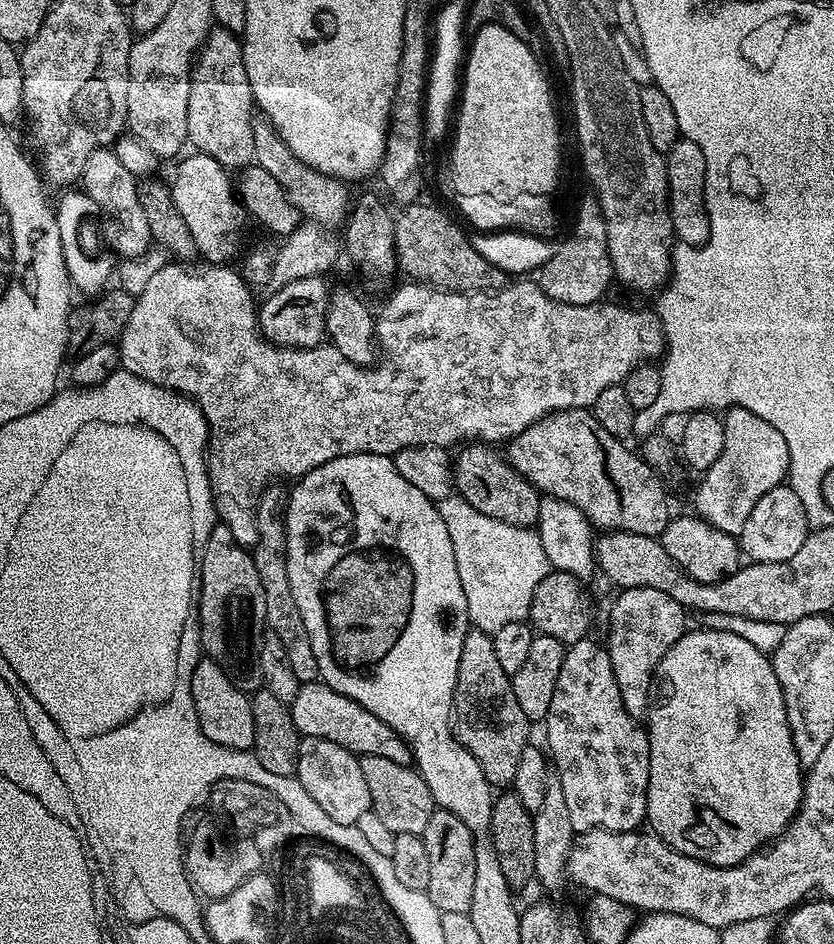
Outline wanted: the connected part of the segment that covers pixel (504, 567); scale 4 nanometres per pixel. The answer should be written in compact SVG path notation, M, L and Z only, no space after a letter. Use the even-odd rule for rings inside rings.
M459 494L447 496L438 507L442 522L446 522L446 534L450 534L450 546L454 546L469 625L491 634L502 630L502 626L510 626L510 622L527 621L534 590L538 590L538 584L550 571L539 534L532 528L510 526L510 522L489 518L482 510L474 510Z

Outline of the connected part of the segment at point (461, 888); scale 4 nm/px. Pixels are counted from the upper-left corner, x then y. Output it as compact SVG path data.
M437 810L432 813L430 822L426 822L426 830L422 833L423 840L424 856L428 859L426 891L430 902L434 902L440 913L468 914L470 902L474 898L474 846L476 845L470 826L466 826L466 822L458 818L458 814Z

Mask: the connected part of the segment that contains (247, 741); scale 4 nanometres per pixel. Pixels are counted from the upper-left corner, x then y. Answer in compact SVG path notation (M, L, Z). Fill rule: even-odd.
M207 658L197 660L194 674L190 682L192 702L196 706L196 717L200 719L202 734L210 738L210 742L218 742L218 746L226 746L234 750L248 750L254 742L254 714L249 693L238 690L234 682L218 666L218 662Z

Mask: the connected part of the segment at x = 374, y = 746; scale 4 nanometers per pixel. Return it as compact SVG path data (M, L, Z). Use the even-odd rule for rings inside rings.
M317 682L314 684L301 684L294 702L290 705L294 726L301 737L313 736L326 738L326 742L338 742L346 750L355 752L357 756L377 756L390 758L390 762L411 765L414 757L412 748L399 734L390 730L382 718L374 718L370 710L358 706L346 694L338 694L329 684Z

